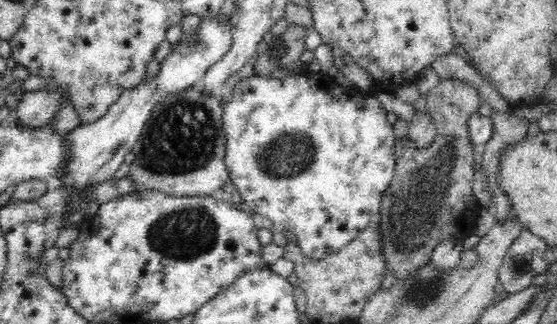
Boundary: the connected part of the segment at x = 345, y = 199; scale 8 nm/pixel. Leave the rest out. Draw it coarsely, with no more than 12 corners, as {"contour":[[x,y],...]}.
{"contour":[[319,73],[243,78],[225,168],[323,259],[395,175],[375,96]]}

